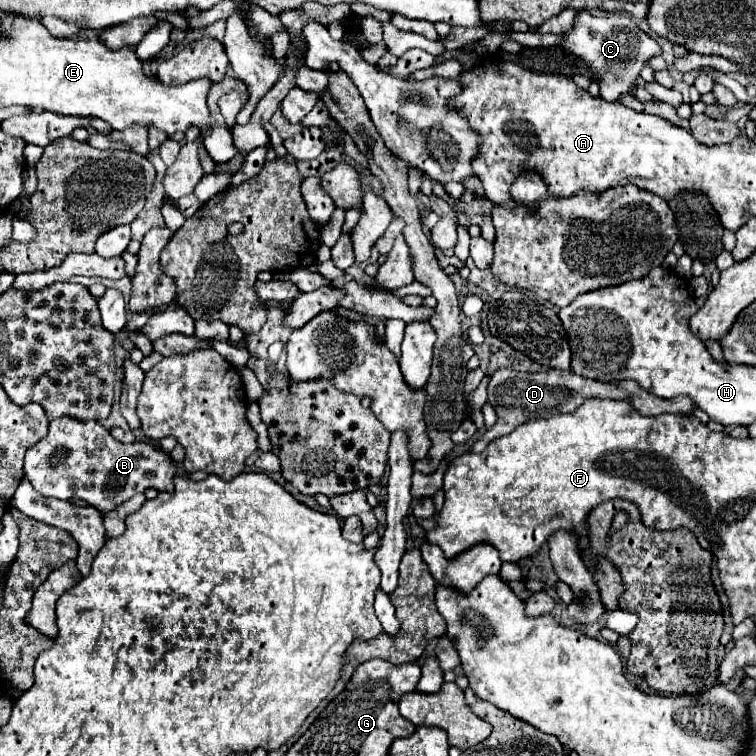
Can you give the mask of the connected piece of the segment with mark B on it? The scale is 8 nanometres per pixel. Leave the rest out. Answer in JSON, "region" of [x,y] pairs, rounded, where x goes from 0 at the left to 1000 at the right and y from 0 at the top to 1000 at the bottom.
{"region":[[[93,550],[69,556],[63,577],[37,593],[32,603],[32,632],[42,638],[45,648],[79,661],[114,661],[132,677],[146,677],[193,646],[230,648],[230,624],[233,614],[225,608],[225,601],[204,587],[185,582],[161,587],[132,558],[93,556]]]}

